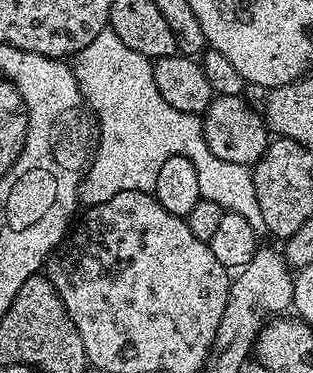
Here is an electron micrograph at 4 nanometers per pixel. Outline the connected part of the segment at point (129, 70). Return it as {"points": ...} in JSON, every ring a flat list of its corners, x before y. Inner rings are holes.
{"points":[[109,27,98,31,94,43,82,47,82,51,75,54,71,67,80,94,84,97,84,103,98,126,98,136,94,141,94,156,83,181,80,182,80,201,85,206,106,203,122,191,152,193,162,163,166,163,166,159,171,157,185,157,194,163,194,171,198,171,198,191,203,200,218,203,218,207,222,207,226,213,242,215,242,219,247,219,250,227,254,227,256,234,268,233,266,223,262,223,262,210,258,208,258,194,254,191,251,168,238,163,226,163,226,159,218,159,218,155,214,155,214,151,206,147,201,118,194,113,178,111,178,107,170,107,170,103,162,99,158,86,154,83,153,62,149,58,131,47,126,47,126,43,122,43,122,39,118,39,118,35,114,35,114,31]]}

